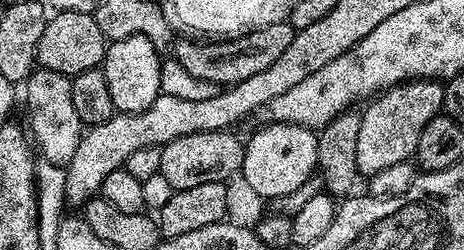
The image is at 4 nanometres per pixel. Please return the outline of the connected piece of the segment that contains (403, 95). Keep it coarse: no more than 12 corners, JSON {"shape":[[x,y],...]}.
{"shape":[[408,79],[366,102],[357,167],[411,161],[443,85]]}

